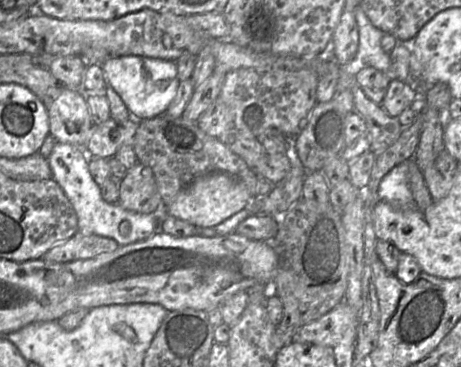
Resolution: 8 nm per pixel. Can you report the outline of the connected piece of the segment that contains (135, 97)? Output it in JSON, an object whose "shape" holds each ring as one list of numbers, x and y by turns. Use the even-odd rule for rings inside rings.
{"shape":[[126,55,107,58,100,65,108,84,119,94,130,111,131,119,138,121,164,114,180,84,177,63,172,60]]}

